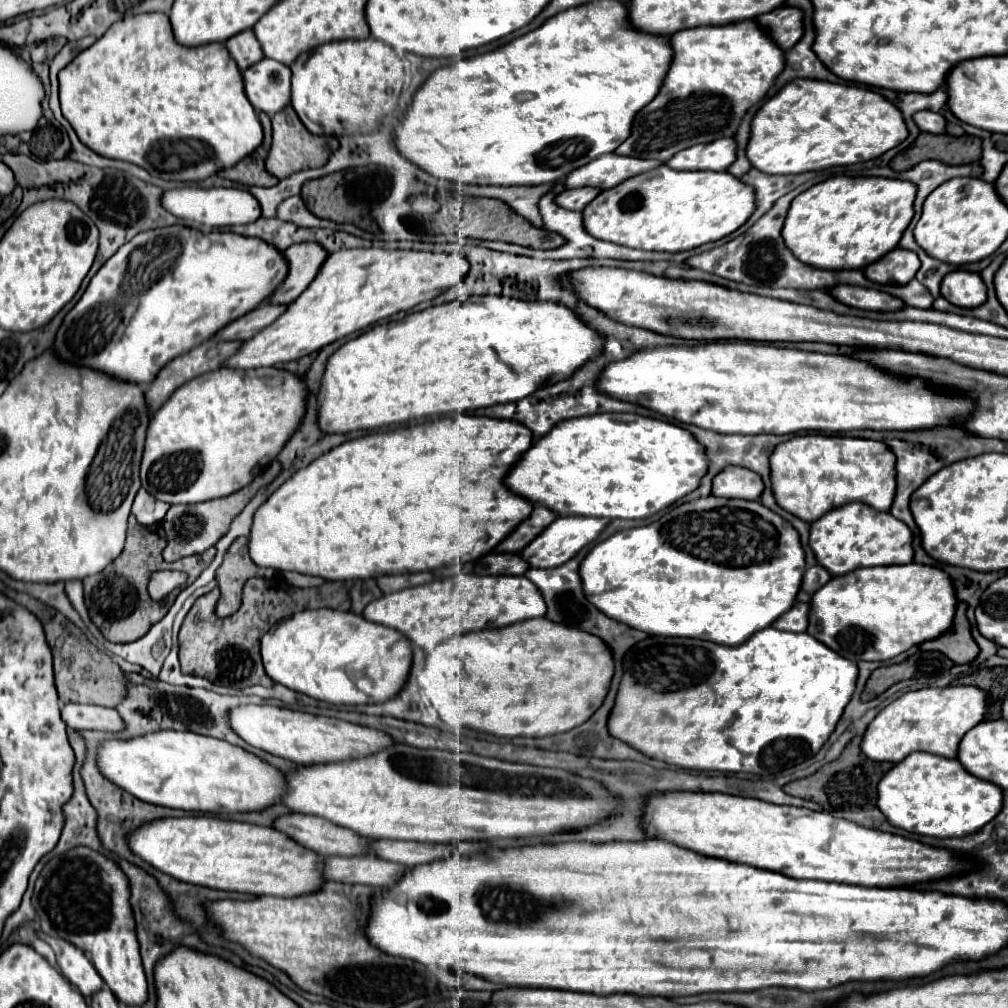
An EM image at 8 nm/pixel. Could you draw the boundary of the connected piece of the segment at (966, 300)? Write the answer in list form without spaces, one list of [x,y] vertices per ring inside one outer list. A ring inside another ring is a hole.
[[[951,271],[943,279],[941,285],[941,295],[957,305],[957,307],[967,307],[973,309],[981,305],[987,299],[987,289],[983,279],[977,273],[971,271]]]

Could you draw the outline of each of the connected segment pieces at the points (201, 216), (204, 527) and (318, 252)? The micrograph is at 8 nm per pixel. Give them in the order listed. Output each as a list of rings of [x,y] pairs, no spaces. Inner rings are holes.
[[[175,187],[175,189],[163,191],[161,205],[163,205],[163,209],[167,209],[171,215],[175,215],[179,219],[195,221],[195,223],[207,225],[207,227],[233,227],[233,225],[257,221],[261,217],[259,203],[249,191],[225,189],[225,187],[211,187],[211,189]]]
[[[277,463],[269,465],[265,469],[265,473],[257,475],[251,481],[251,485],[247,485],[247,487],[243,487],[243,489],[227,495],[227,497],[213,499],[213,501],[205,501],[205,503],[195,503],[195,505],[173,505],[167,511],[165,519],[163,519],[163,529],[165,529],[165,535],[167,535],[167,547],[163,551],[163,559],[165,561],[177,561],[181,557],[189,557],[189,555],[195,555],[195,553],[203,553],[209,547],[213,547],[219,541],[219,537],[223,537],[223,533],[227,533],[231,519],[239,511],[243,511],[243,507],[257,493],[257,489],[263,487],[263,485],[269,485],[275,477],[277,477]]]
[[[299,243],[285,249],[283,257],[289,265],[289,271],[285,281],[267,299],[267,303],[273,305],[289,305],[291,301],[295,301],[315,279],[319,267],[327,257],[327,251],[317,243]]]

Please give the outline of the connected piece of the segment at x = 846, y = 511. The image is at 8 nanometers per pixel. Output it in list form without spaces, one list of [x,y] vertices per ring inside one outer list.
[[[847,503],[811,523],[809,545],[817,557],[817,563],[835,577],[861,567],[903,565],[913,561],[909,527],[891,513],[879,513],[865,503]]]

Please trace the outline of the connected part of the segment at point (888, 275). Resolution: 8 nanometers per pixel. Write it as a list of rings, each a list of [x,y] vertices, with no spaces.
[[[895,247],[879,261],[867,265],[863,273],[877,285],[907,285],[915,277],[919,265],[919,257],[913,251]]]

